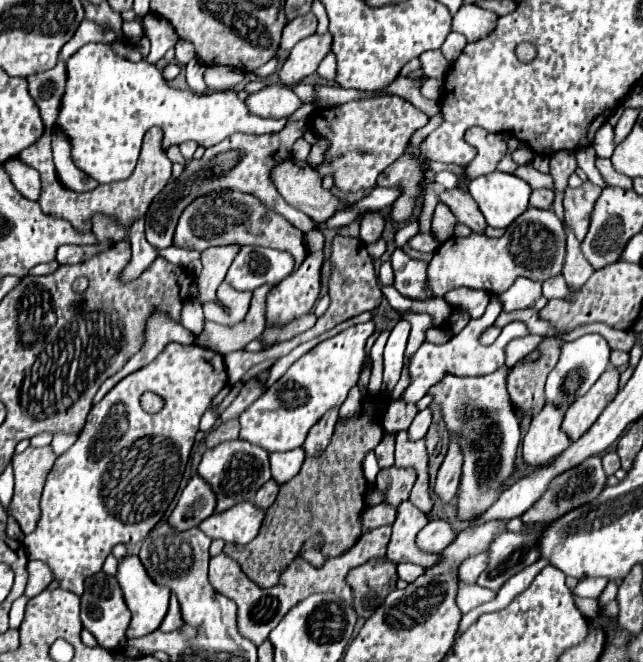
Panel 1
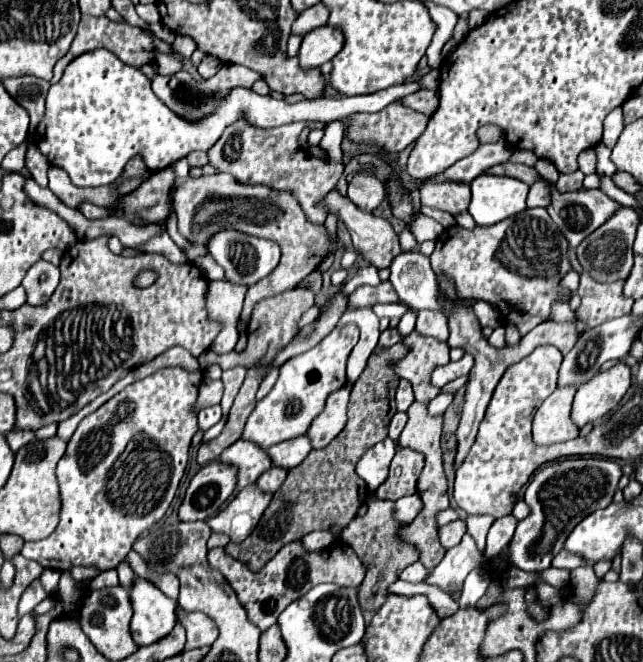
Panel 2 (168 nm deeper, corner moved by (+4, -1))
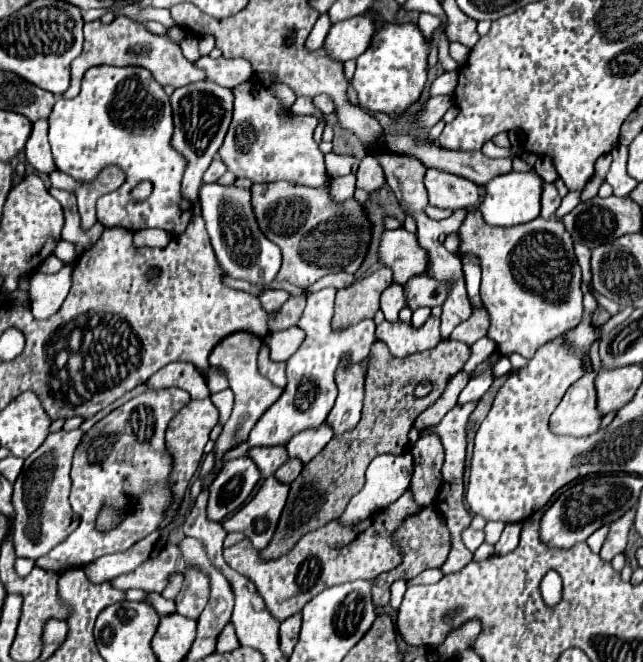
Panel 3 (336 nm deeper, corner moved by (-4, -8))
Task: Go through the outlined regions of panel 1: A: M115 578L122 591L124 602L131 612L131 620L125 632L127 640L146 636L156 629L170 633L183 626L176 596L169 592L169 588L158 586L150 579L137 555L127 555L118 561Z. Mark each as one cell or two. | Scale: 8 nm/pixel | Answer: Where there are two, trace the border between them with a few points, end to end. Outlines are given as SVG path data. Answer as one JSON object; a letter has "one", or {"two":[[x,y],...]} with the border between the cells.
{"A":{"two":[[172,594],[168,600],[165,615],[158,628]]}}

